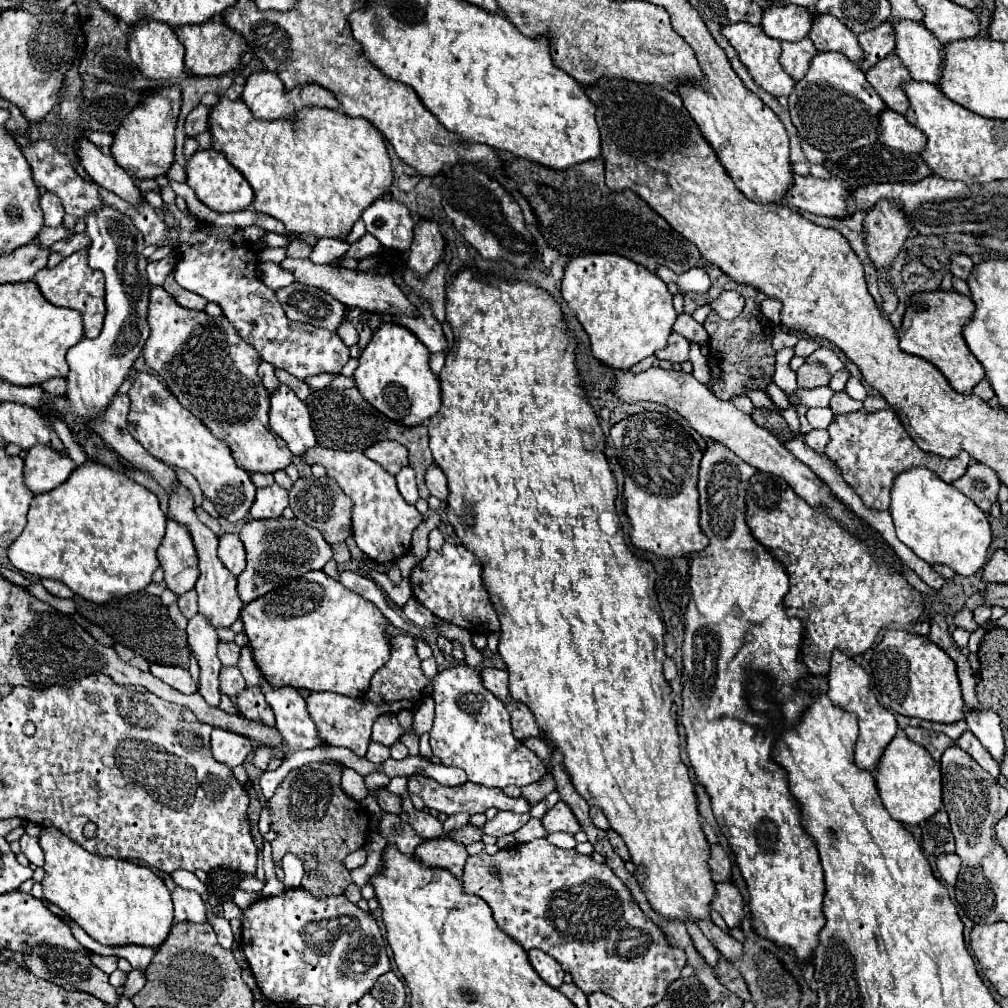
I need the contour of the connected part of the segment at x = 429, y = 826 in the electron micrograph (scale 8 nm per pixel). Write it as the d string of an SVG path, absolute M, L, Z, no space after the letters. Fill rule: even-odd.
M400 795L402 797L402 811L408 813L410 817L410 825L414 827L414 831L424 837L424 839L436 839L436 837L442 837L442 823L428 811L418 811L414 809L412 801L408 795Z

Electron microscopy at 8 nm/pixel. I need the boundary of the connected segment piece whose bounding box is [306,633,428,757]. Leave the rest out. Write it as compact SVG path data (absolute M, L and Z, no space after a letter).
M406 633L392 637L392 657L390 661L378 669L378 673L372 677L370 689L364 693L364 697L350 697L338 695L332 692L313 692L306 699L308 711L318 727L320 737L326 739L328 745L336 747L348 747L356 755L364 757L368 749L368 737L371 737L374 719L386 713L398 713L404 709L414 709L416 703L424 697L424 687L428 685L428 677L424 675L420 667L420 657L416 653L414 639Z

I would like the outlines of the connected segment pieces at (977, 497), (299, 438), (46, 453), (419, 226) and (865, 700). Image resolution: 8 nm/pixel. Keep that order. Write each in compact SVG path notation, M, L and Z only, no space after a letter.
M972 461L970 467L966 469L964 477L960 477L958 481L952 483L958 491L962 491L966 497L970 497L976 507L980 507L984 513L990 511L990 505L996 501L998 497L998 475L986 467L984 463Z
M280 385L280 389L270 397L270 427L276 435L280 435L292 455L304 455L308 449L316 445L316 437L312 431L310 413L306 403L300 401L294 391Z
M34 445L26 453L24 463L26 485L34 495L62 485L62 481L66 481L66 477L76 469L76 463L68 455L56 453L56 449L50 449L50 445Z
M420 219L414 227L414 241L408 253L408 267L424 277L444 255L444 237L436 221Z
M840 651L832 653L832 665L830 665L830 673L828 673L828 685L830 685L830 699L836 705L844 707L846 711L852 711L852 713L858 715L860 733L858 733L858 741L856 741L856 747L854 747L854 763L860 769L874 771L876 765L878 765L878 761L880 761L880 755L882 755L884 747L892 741L892 737L898 731L894 715L876 701L874 693L870 691L870 677L866 675L866 671L860 665L856 665L850 657L846 657L844 653L840 653Z

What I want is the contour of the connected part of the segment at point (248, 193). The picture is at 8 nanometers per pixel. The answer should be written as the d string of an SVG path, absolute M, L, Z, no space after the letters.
M208 149L208 151L196 151L186 165L186 183L194 189L196 197L208 205L210 209L218 211L218 213L230 213L230 211L244 211L252 205L254 199L254 191L248 185L248 181L236 171L236 167L232 167L226 157L216 151L216 149Z

